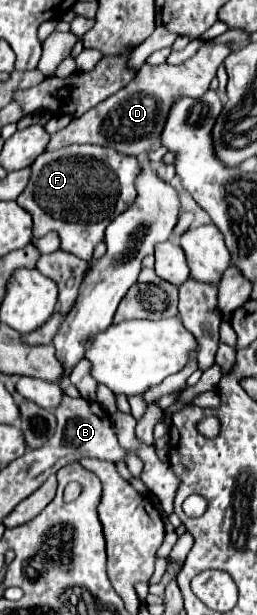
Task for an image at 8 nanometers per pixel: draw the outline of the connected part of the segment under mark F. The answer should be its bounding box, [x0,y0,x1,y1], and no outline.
[17,146,141,260]

